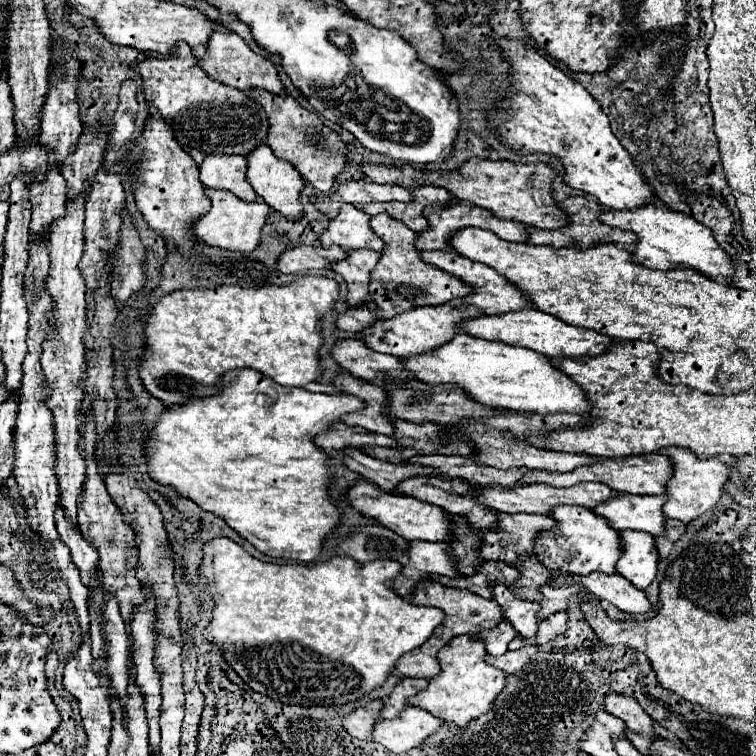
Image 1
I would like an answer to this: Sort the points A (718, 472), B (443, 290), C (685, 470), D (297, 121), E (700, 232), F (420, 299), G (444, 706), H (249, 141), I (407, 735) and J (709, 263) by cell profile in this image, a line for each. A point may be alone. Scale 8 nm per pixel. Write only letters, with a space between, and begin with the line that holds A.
A C
B F
D
E J
G
H
I

